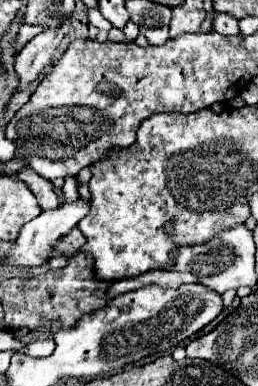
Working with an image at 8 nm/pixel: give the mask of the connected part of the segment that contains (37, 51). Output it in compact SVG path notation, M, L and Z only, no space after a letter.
M62 24L58 30L48 30L34 36L16 56L16 74L20 78L20 90L24 90L40 72L52 64L52 54L58 48L60 40L68 34L68 26Z

